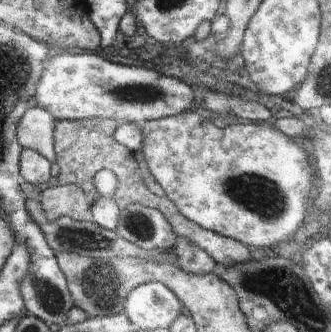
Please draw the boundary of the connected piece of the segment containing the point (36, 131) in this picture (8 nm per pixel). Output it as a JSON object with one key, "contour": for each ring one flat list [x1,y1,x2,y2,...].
{"contour":[[42,107,27,108,18,123,18,140,23,148,40,153,47,161,56,162,54,152,54,123,57,120]]}

